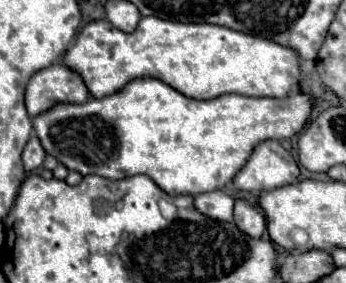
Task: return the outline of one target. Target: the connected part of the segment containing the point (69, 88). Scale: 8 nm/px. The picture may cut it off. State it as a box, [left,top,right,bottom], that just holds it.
[26,65,88,117]

